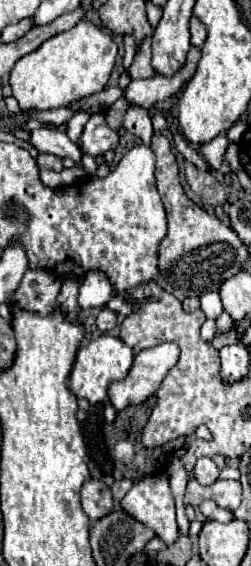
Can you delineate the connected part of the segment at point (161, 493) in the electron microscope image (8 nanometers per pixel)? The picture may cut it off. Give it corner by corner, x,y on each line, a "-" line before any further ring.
167,474
144,477
124,495
120,507
134,521
152,529
166,545
172,545
178,539
175,502

